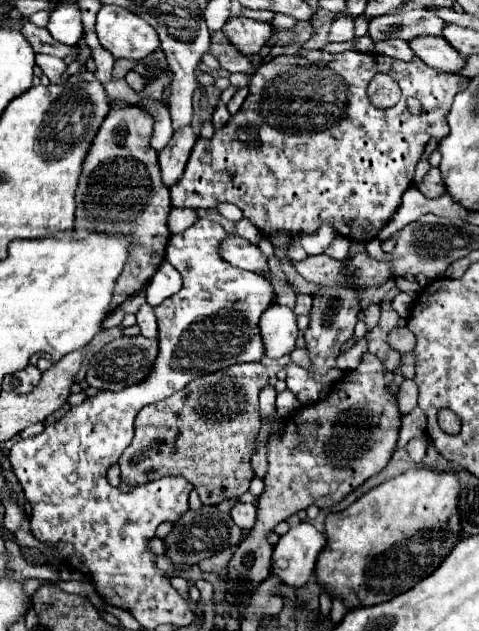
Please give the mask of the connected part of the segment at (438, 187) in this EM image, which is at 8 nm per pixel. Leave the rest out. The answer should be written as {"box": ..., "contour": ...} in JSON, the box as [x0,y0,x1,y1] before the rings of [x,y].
{"box":[416,168,446,198],"contour":[[[430,168],[428,174],[416,184],[416,188],[426,198],[438,198],[438,196],[446,194],[446,188],[444,188],[444,182],[442,182],[442,176],[440,176],[440,170],[438,168]]]}

